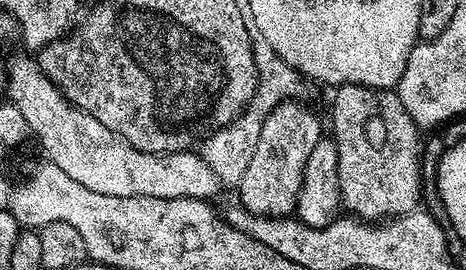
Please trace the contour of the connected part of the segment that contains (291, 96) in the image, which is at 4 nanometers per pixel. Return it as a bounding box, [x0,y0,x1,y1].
[201,30,304,188]

